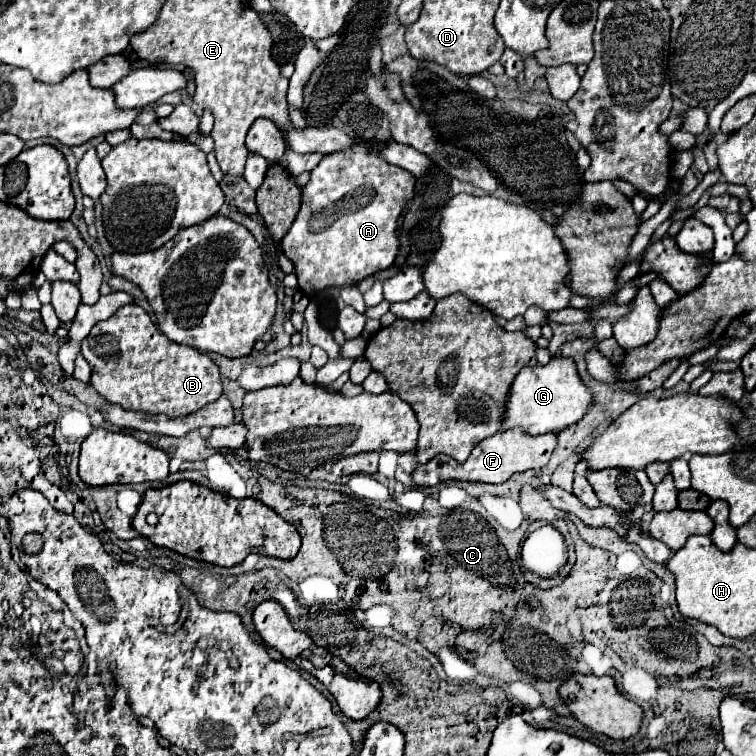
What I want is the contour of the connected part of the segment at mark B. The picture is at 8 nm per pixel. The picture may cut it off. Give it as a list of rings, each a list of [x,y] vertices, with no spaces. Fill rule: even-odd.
[[[134,304],[134,306],[122,306],[122,308],[118,308],[118,312],[116,312],[116,314],[114,314],[114,316],[110,316],[110,318],[108,318],[108,320],[104,320],[104,322],[100,322],[100,324],[98,324],[98,326],[96,326],[96,332],[94,332],[94,334],[90,334],[90,344],[88,344],[88,338],[86,338],[86,340],[84,340],[84,344],[82,344],[82,356],[84,356],[84,358],[86,358],[86,362],[88,362],[88,364],[90,364],[90,366],[92,366],[92,378],[90,378],[90,384],[92,384],[92,386],[94,386],[94,388],[96,388],[96,392],[98,392],[98,394],[100,394],[100,396],[102,396],[102,398],[104,398],[104,400],[108,400],[108,402],[112,402],[112,404],[118,404],[118,406],[122,406],[122,408],[124,408],[124,410],[136,410],[136,412],[144,412],[144,414],[166,414],[166,416],[168,416],[168,418],[182,418],[182,416],[188,416],[188,414],[192,414],[192,412],[196,412],[196,410],[200,410],[200,408],[204,408],[204,406],[206,406],[206,404],[210,404],[210,402],[214,402],[214,400],[218,400],[218,398],[220,398],[220,396],[222,396],[222,382],[220,382],[220,370],[218,370],[218,366],[216,366],[216,362],[214,362],[214,360],[212,360],[212,358],[210,358],[210,356],[208,356],[208,354],[202,354],[202,352],[198,352],[198,350],[196,350],[196,348],[188,348],[188,346],[184,346],[184,344],[176,344],[176,342],[172,342],[172,340],[170,340],[170,338],[168,338],[168,336],[164,336],[164,334],[162,334],[162,332],[160,332],[160,330],[158,330],[158,328],[156,328],[156,324],[154,324],[154,322],[152,322],[152,320],[150,320],[150,316],[148,316],[148,314],[146,314],[146,310],[142,310],[142,308],[140,308],[140,306],[138,306],[138,304]],[[94,336],[96,336],[96,338],[100,338],[100,342],[102,342],[102,346],[90,346],[90,344],[92,344],[92,338],[94,338]]]

